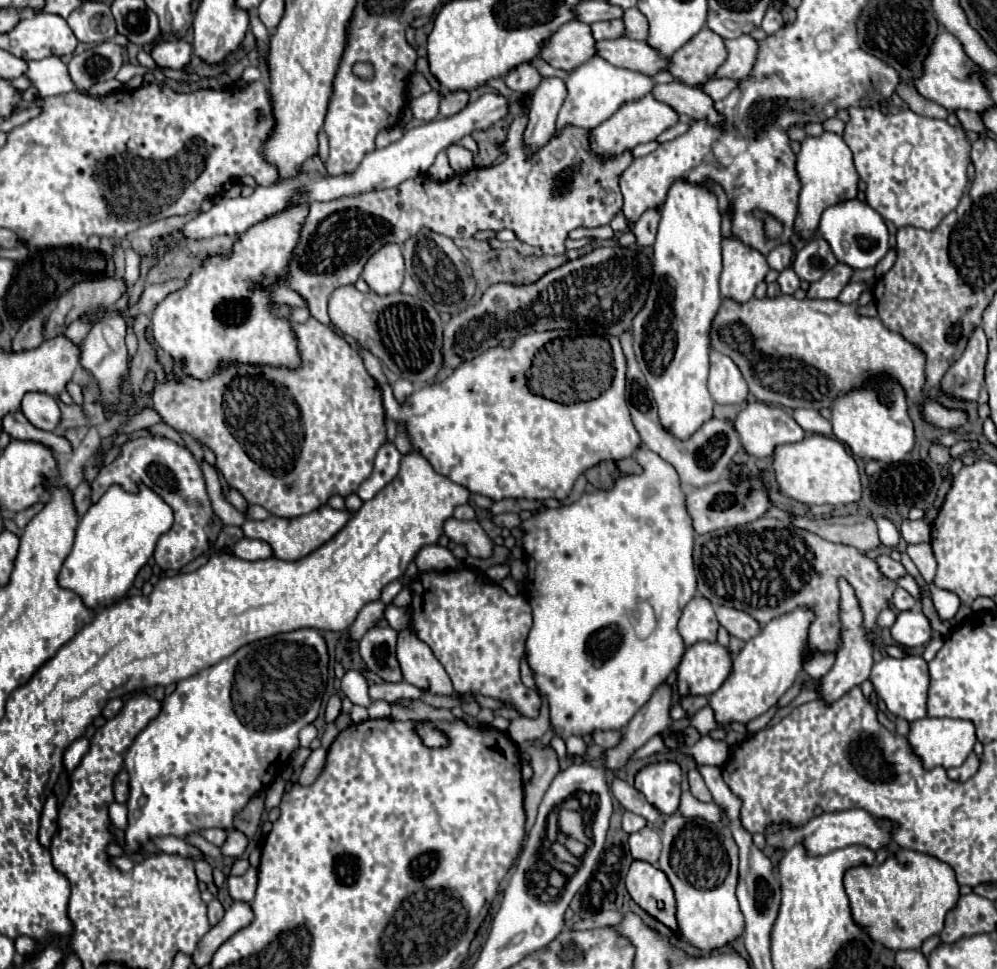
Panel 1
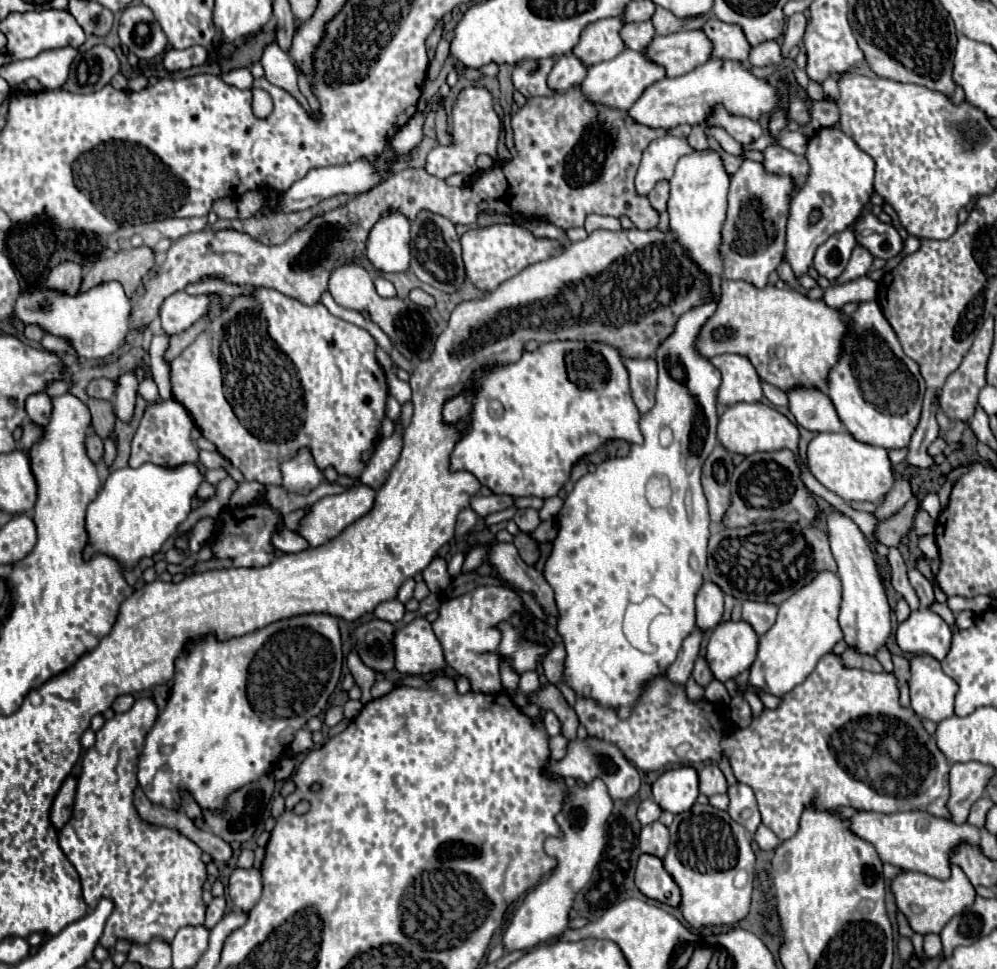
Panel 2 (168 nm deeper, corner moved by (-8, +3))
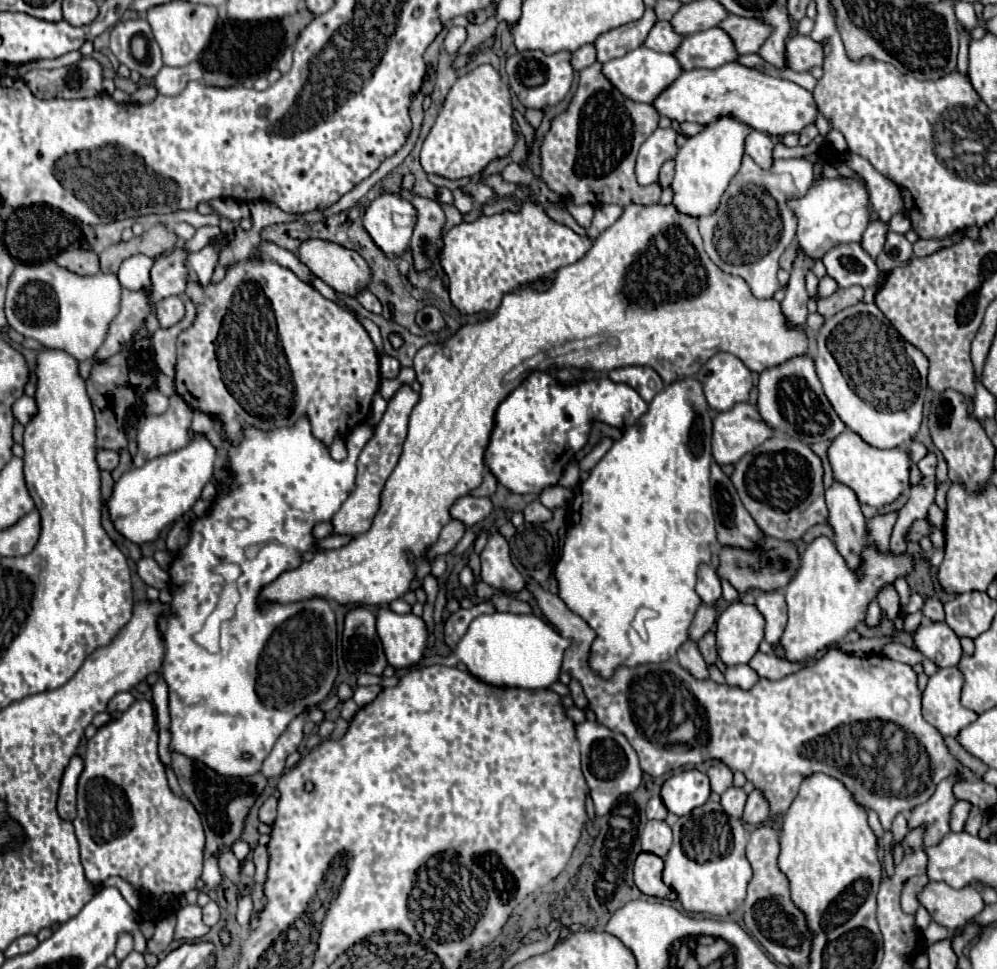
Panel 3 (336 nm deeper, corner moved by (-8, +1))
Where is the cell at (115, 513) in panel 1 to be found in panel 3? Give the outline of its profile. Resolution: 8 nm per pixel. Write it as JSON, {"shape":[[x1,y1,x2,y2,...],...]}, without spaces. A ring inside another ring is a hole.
{"shape":[[195,435,185,449,151,459,139,469,133,467,125,471,113,485,111,497,105,501,115,529,135,545,159,539,161,531,183,517,201,497,205,483,211,479,215,459,213,445,205,437]]}

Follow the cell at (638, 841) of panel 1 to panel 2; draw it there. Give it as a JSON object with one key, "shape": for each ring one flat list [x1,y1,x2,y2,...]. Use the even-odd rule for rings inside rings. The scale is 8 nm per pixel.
{"shape":[[655,821,643,827,639,837,641,853,649,853,663,859,667,853,667,847,669,847,669,829,663,823]]}

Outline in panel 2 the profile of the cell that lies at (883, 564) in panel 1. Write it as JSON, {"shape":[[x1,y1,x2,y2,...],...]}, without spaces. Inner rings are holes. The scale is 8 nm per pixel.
{"shape":[[911,569,909,571,909,581,921,601,921,607,931,607,935,603,935,595,933,595,933,585,917,571,917,569]]}

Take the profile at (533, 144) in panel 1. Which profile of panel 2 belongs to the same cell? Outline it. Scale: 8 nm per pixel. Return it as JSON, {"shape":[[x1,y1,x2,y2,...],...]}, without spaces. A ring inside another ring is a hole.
{"shape":[[571,53,561,55,555,63,555,67,549,73,549,87,557,93,567,91,573,85,579,85,587,75,587,67]]}

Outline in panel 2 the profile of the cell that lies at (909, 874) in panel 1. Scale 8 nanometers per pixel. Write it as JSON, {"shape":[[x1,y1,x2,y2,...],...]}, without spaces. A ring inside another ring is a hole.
{"shape":[[953,865,953,875,947,881,939,881,935,877,929,877,925,873,915,873,915,871,907,871,901,873,893,879,891,883,895,901,899,911,903,911,913,927,913,931,927,935,927,933,941,933,941,929,949,923,951,917,955,917,959,911,963,911,965,907,969,907,975,901,975,889,969,883,969,879,965,877,963,869],[911,907,919,907,921,913,915,913]]}

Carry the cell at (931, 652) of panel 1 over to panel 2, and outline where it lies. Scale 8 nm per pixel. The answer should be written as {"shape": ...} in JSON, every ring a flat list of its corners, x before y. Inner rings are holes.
{"shape":[[962,611,956,615,955,620,955,627,953,629,953,632,962,630,962,629,968,629,971,627,974,623,974,613,971,611]]}

